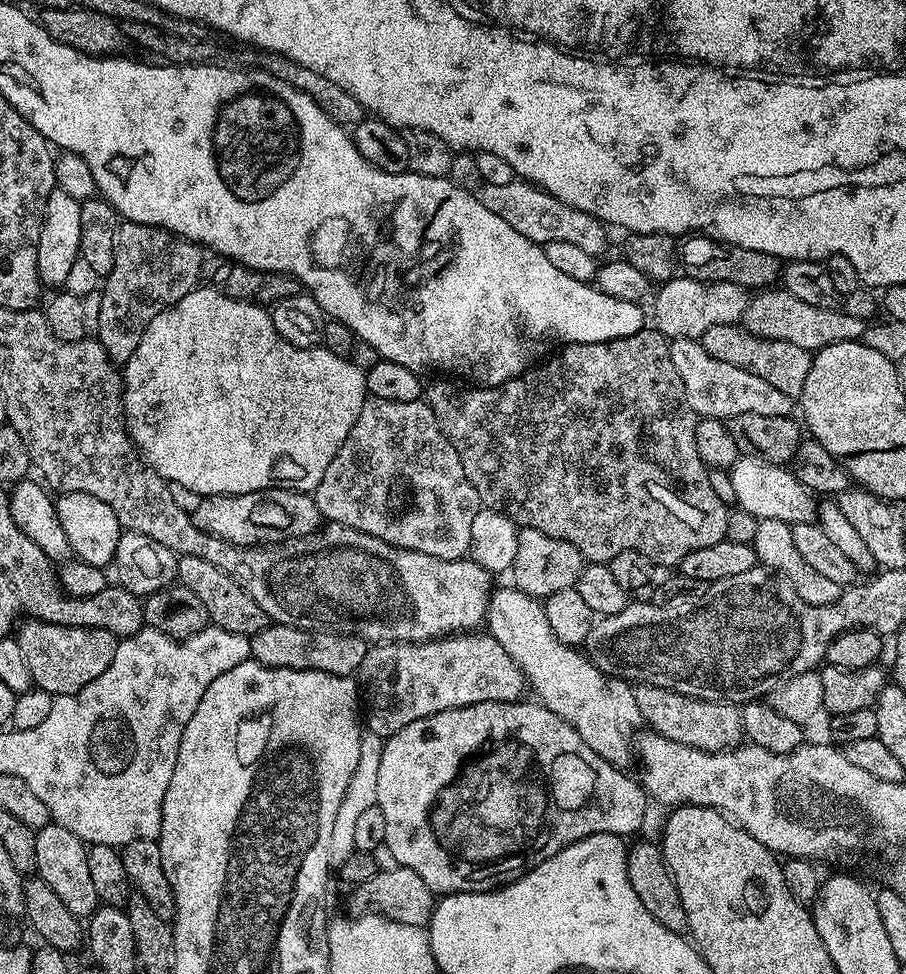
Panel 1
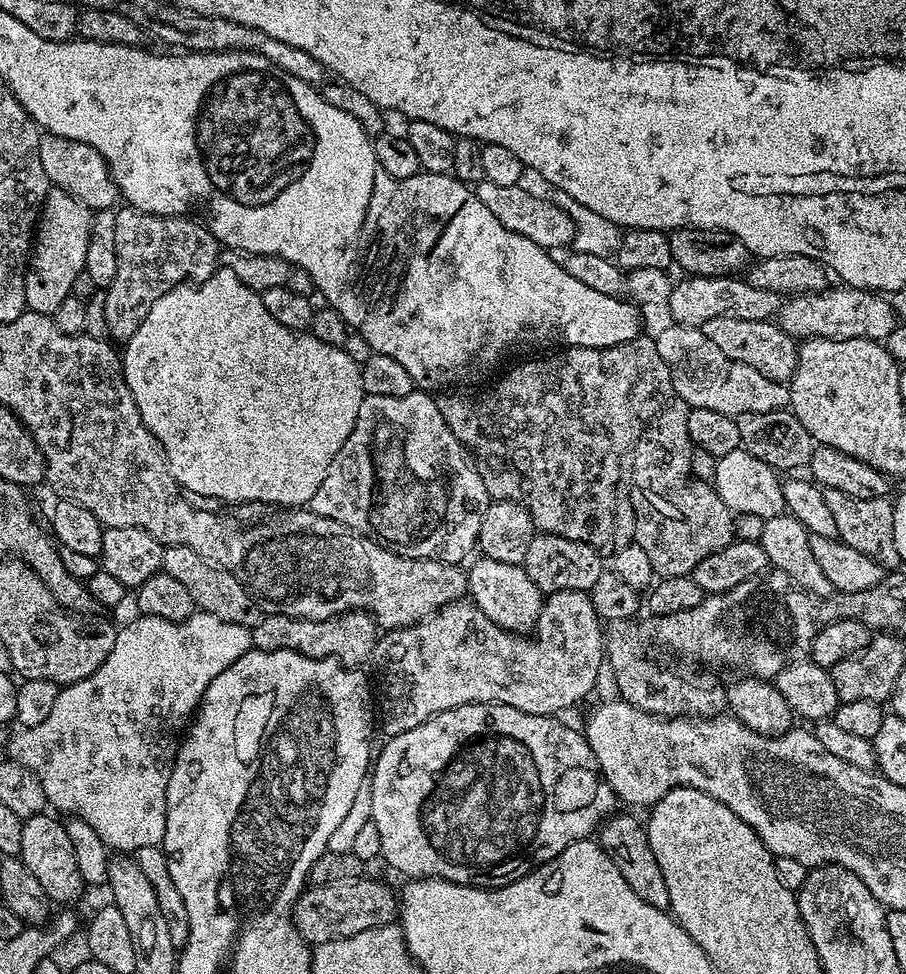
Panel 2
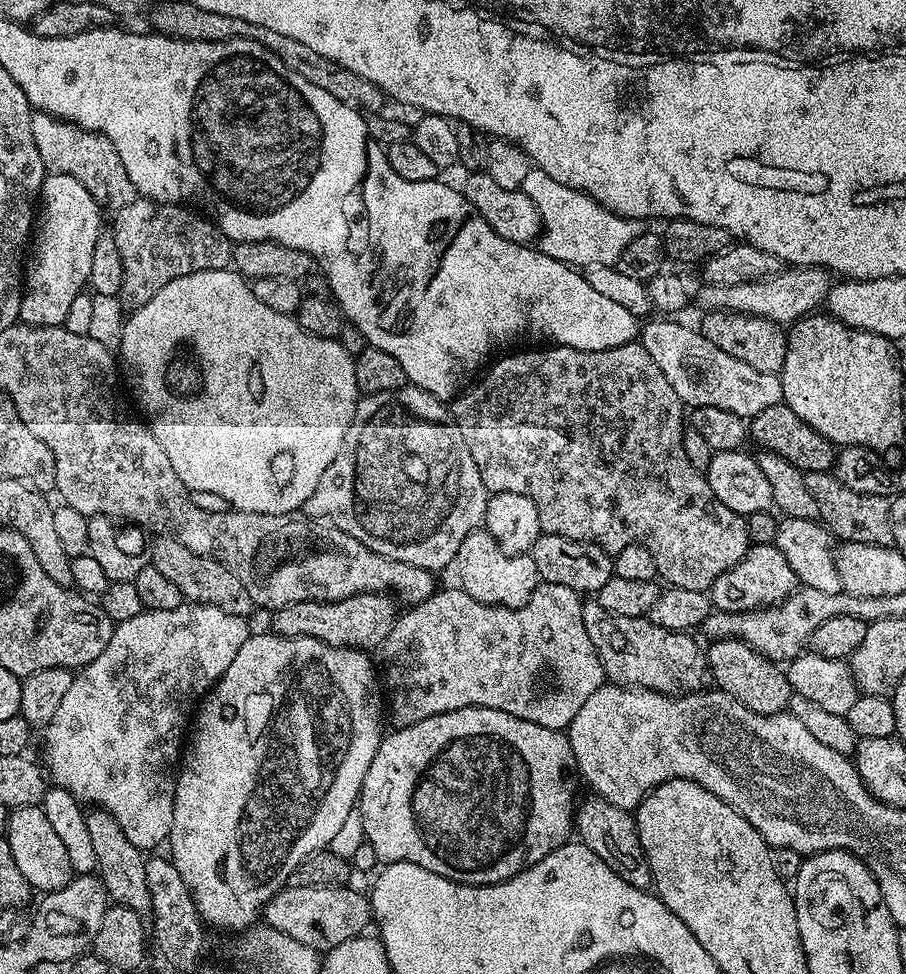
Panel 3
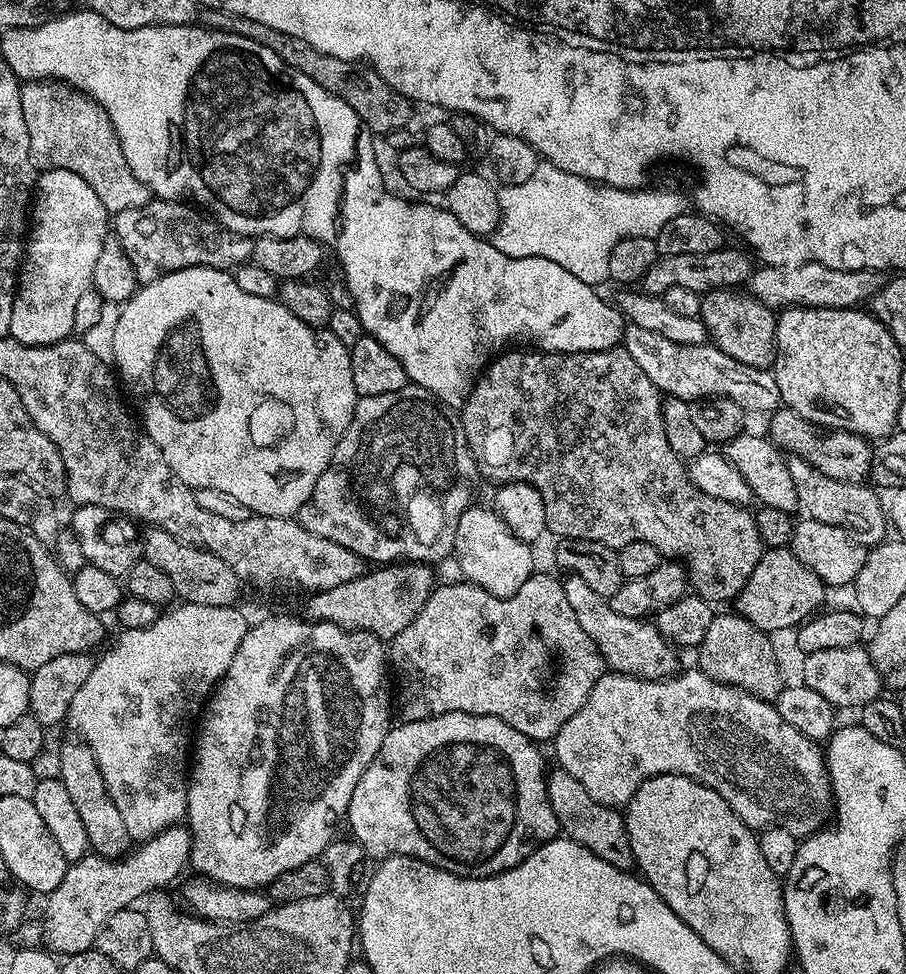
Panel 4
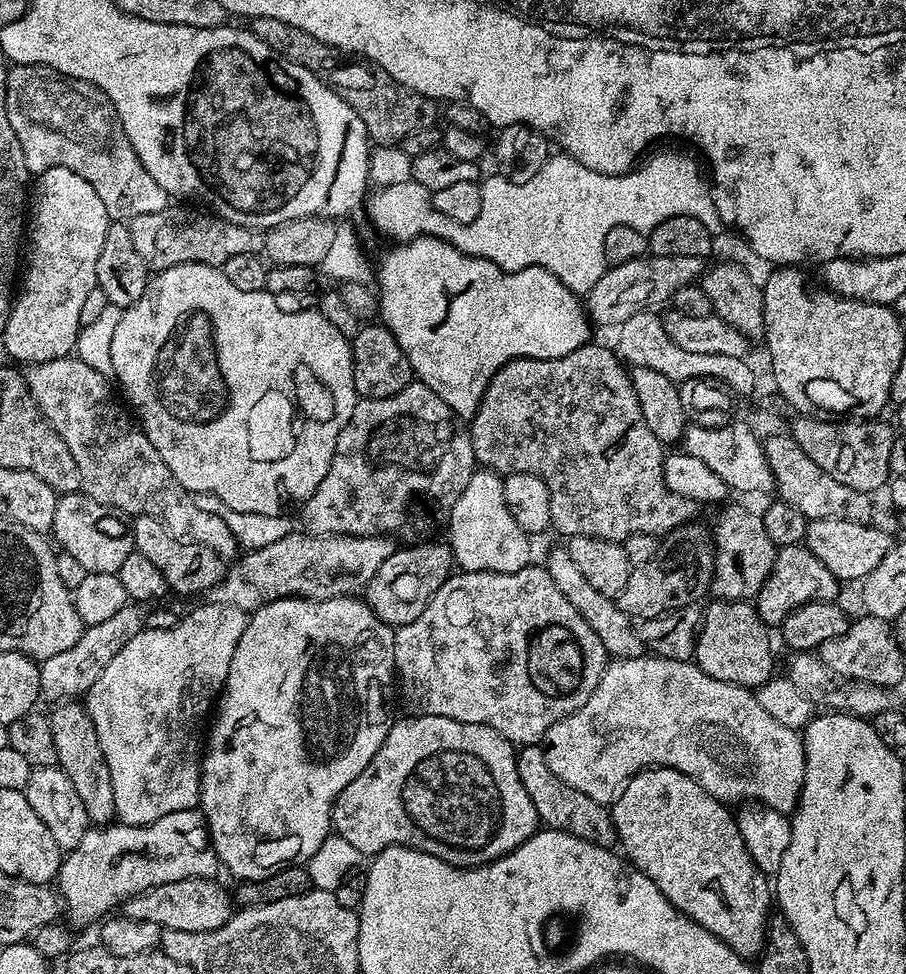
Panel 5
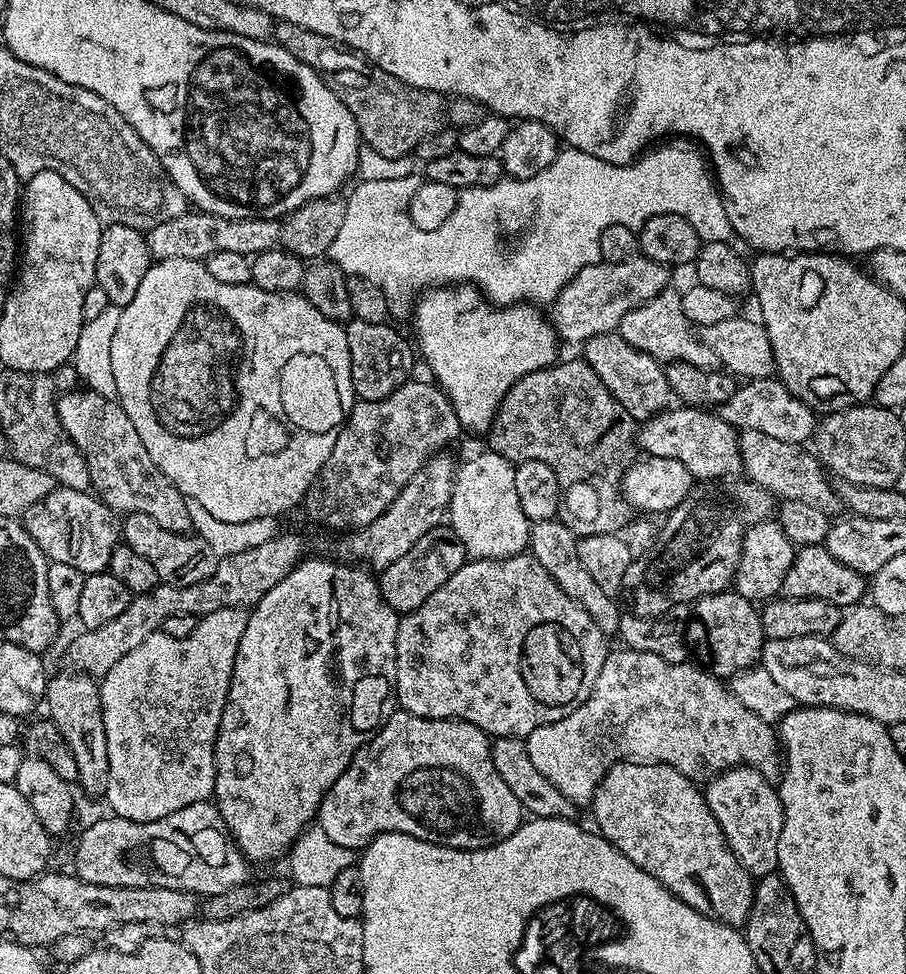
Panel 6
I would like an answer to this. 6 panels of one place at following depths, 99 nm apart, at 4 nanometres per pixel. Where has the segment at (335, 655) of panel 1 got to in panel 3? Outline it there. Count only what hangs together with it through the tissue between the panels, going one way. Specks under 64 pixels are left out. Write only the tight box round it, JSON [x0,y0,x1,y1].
[271,592,398,650]

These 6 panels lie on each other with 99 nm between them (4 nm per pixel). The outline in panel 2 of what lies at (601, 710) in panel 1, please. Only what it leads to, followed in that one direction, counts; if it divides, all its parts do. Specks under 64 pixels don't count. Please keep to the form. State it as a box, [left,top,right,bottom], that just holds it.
[467,558,545,633]

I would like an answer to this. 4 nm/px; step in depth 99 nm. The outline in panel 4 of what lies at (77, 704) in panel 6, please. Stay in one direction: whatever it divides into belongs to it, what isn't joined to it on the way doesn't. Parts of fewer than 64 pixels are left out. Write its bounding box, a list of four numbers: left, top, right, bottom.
[58,738,133,859]

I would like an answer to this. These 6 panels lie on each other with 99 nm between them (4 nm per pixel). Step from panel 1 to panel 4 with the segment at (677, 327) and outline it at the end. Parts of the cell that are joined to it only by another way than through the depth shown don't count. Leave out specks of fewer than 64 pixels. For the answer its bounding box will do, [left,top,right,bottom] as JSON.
[746,264,886,310]

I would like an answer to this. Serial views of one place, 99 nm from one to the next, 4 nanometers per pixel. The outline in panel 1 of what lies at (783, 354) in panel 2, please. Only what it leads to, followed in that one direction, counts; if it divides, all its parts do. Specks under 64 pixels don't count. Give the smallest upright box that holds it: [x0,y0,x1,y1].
[699,324,813,398]

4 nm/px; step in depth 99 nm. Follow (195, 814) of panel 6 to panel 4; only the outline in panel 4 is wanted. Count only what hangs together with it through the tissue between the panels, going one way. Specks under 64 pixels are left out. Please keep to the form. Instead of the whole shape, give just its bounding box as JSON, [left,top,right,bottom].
[42,826,191,958]

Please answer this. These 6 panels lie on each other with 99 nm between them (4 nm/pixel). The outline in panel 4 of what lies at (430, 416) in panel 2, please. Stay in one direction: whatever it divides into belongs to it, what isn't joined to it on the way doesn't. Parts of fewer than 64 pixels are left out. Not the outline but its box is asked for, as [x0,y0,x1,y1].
[295,382,477,566]

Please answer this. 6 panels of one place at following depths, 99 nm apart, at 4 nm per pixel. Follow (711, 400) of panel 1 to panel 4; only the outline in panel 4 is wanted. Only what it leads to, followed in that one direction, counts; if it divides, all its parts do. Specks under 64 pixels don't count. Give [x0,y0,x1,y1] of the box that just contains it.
[622,326,781,414]

